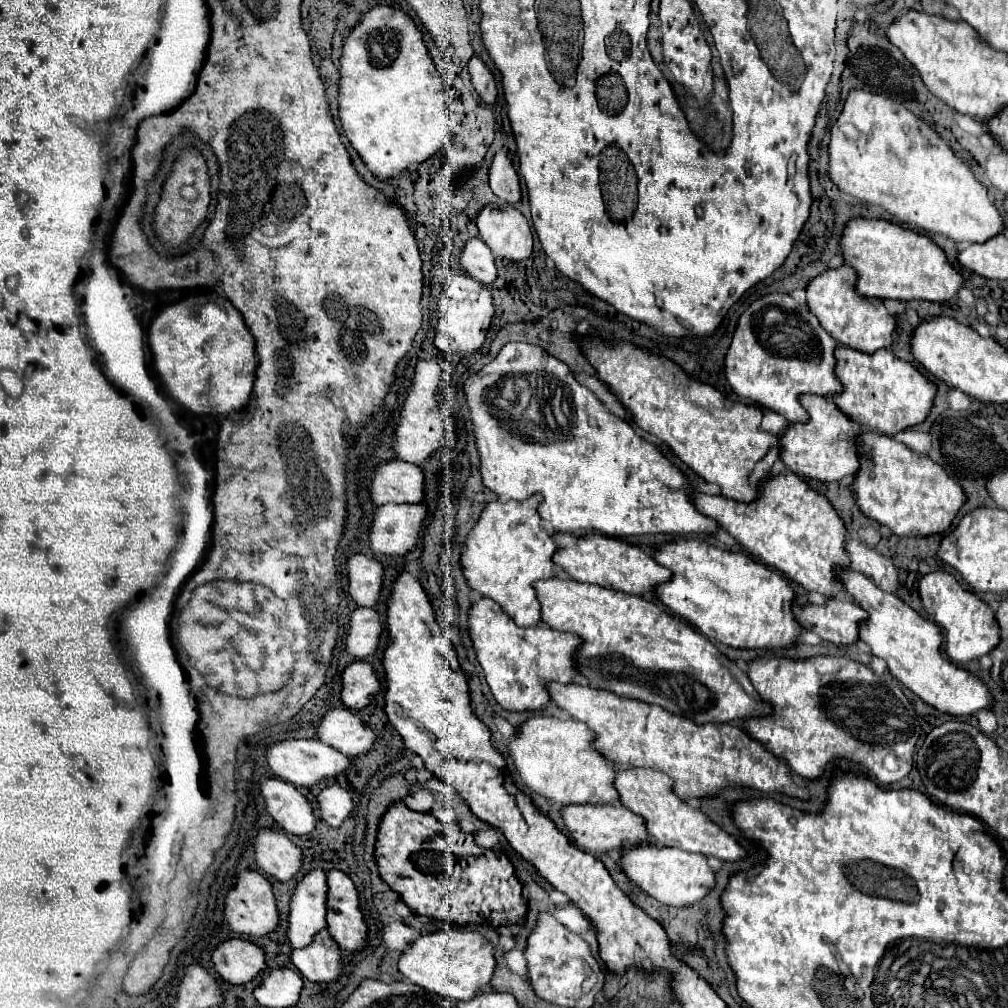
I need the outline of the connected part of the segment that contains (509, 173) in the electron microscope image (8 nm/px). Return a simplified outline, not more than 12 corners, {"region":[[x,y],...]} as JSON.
{"region":[[499,151],[491,163],[491,191],[505,203],[521,199],[519,175]]}

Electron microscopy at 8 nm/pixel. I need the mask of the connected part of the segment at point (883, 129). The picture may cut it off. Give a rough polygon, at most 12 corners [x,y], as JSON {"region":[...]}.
{"region":[[849,93],[831,127],[843,193],[957,243],[1003,215],[929,125]]}

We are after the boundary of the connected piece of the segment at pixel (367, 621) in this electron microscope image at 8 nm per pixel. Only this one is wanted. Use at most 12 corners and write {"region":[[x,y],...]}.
{"region":[[359,607],[351,613],[347,653],[367,657],[379,649],[381,615]]}

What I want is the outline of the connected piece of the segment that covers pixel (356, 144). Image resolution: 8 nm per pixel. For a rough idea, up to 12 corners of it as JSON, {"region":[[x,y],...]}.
{"region":[[403,11],[345,41],[343,133],[379,181],[447,145],[445,85]]}

